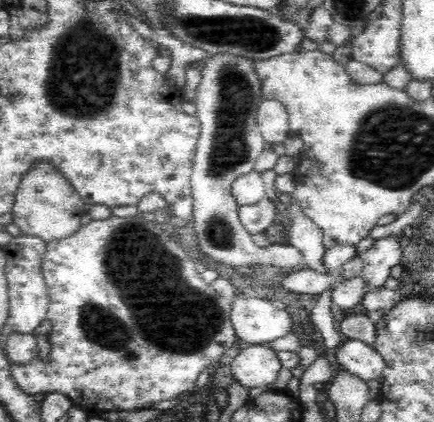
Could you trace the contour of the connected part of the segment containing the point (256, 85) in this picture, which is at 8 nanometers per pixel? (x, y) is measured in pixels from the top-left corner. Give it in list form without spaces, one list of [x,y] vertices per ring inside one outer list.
[[[209,54],[201,61],[204,68],[194,100],[201,132],[196,142],[196,157],[190,178],[193,226],[199,248],[205,256],[221,260],[221,264],[229,266],[259,263],[301,268],[298,264],[305,262],[303,255],[290,244],[272,244],[267,249],[254,244],[253,235],[238,218],[240,205],[231,192],[232,184],[239,176],[255,170],[254,164],[266,143],[256,121],[256,112],[263,100],[260,80],[254,72],[257,60],[239,54]]]

